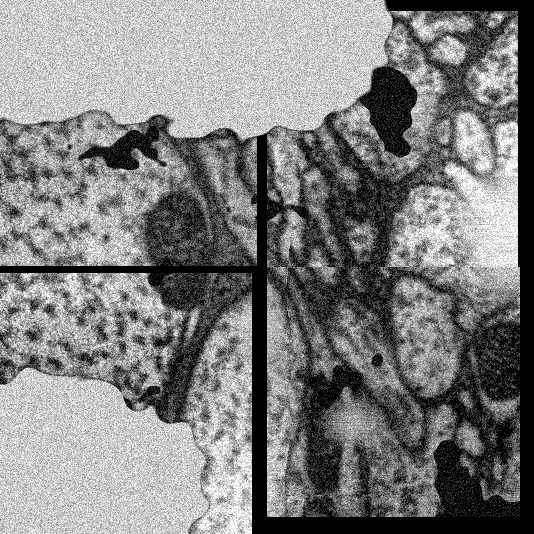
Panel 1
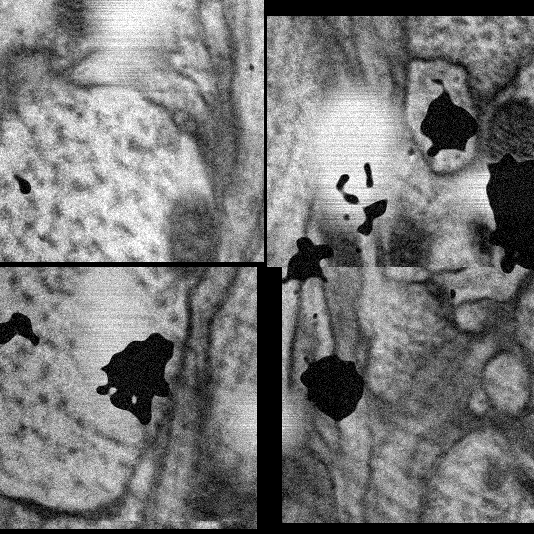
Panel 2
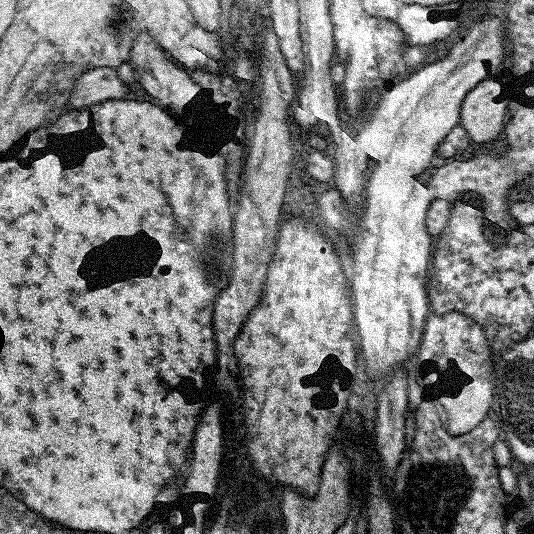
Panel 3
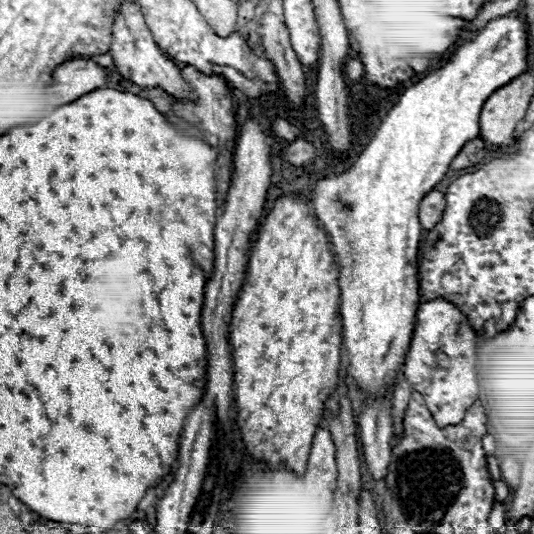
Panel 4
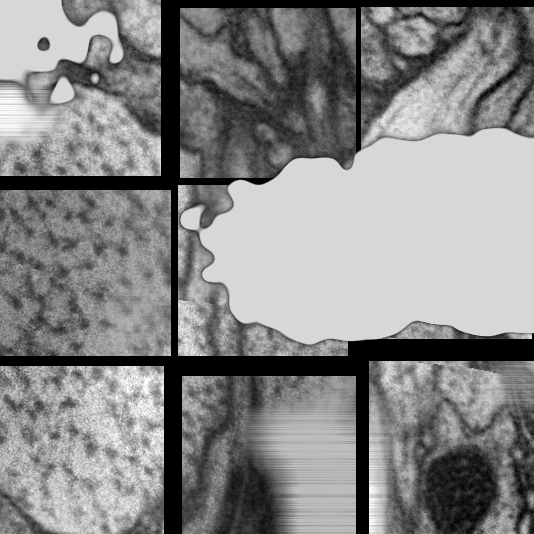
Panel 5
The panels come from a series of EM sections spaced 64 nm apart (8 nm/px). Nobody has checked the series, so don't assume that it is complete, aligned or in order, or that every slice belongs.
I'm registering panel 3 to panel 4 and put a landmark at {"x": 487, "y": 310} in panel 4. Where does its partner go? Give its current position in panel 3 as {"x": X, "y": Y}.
{"x": 501, "y": 319}

